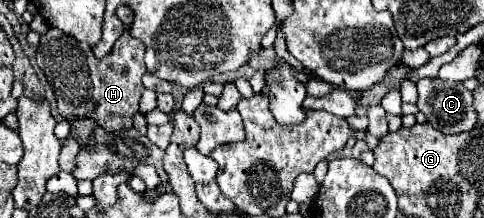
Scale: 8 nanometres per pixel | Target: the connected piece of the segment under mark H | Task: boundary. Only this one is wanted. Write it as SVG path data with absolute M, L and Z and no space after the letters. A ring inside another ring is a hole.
M50 27L48 33L42 35L36 49L36 63L52 85L58 113L64 119L90 117L98 121L106 131L122 131L132 127L132 117L138 113L140 95L144 91L142 75L146 73L146 65L144 43L132 39L130 33L124 33L114 43L110 55L106 55L104 59L96 59L88 43L80 43L60 29Z

